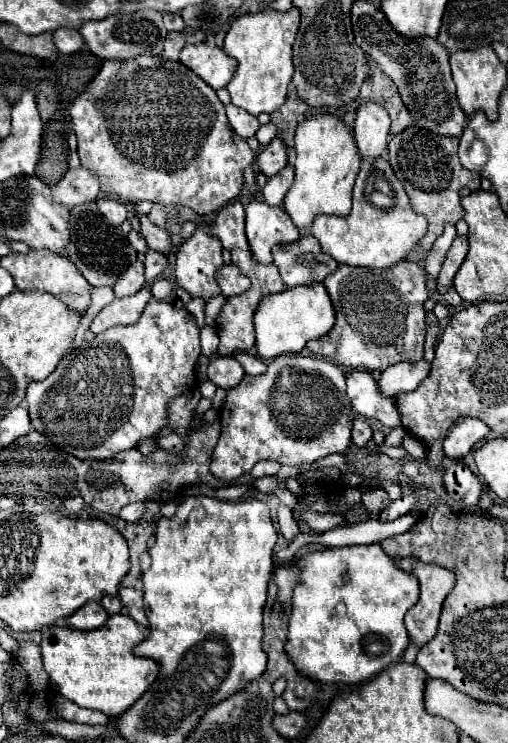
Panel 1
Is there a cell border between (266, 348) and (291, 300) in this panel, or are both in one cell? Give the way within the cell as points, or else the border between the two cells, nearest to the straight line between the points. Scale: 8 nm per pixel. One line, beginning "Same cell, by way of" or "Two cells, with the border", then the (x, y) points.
Same cell, by way of (282, 324)

